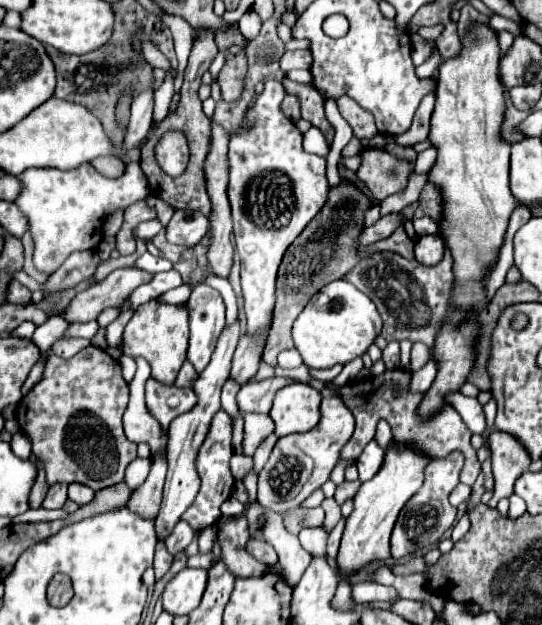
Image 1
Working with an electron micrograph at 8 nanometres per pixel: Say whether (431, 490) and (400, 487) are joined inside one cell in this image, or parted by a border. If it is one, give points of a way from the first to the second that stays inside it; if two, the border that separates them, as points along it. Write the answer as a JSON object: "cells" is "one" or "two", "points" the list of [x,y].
{"cells":"two","points":[[394,526],[402,507],[405,507],[408,499],[418,489],[422,488],[424,484],[423,474],[426,465],[431,463],[431,460]]}

